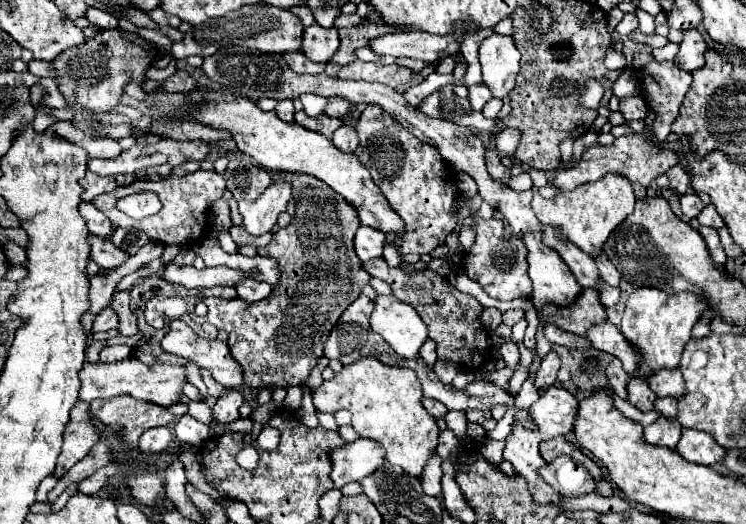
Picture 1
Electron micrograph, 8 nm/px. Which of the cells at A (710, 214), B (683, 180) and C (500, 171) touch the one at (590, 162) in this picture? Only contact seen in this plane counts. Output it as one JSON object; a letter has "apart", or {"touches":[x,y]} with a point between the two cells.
{"A":"apart","B":{"touches":[672,167]},"C":"apart"}

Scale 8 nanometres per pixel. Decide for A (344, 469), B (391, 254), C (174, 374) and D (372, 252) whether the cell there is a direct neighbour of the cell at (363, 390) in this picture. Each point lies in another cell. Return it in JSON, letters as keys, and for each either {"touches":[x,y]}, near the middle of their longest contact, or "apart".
{"A":{"touches":[377,442]},"B":"apart","C":"apart","D":"apart"}

